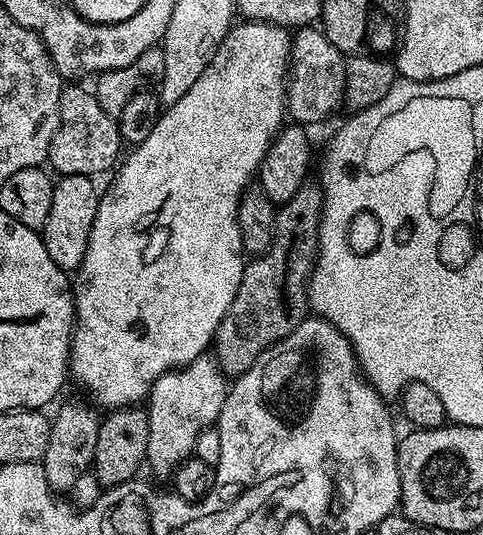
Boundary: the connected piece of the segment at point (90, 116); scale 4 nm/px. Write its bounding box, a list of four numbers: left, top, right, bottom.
[47,84,122,176]

